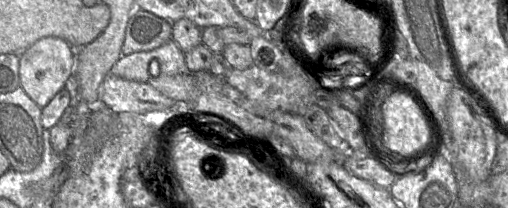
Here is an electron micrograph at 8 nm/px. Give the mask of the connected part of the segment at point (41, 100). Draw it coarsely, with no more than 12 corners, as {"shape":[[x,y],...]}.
{"shape":[[43,37],[20,53],[20,85],[41,108],[65,88],[74,48]]}

